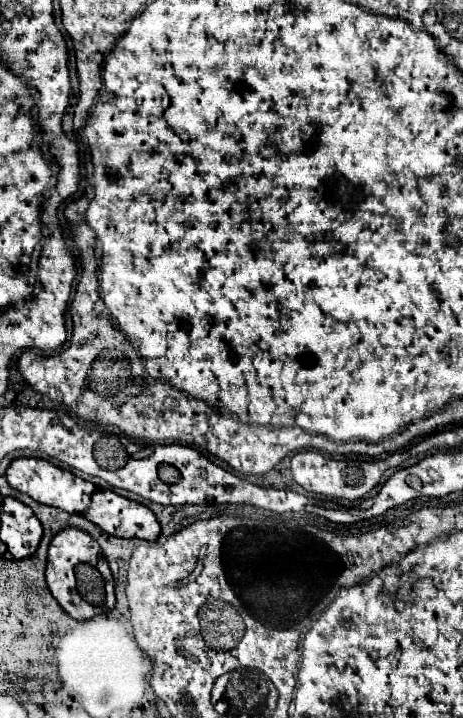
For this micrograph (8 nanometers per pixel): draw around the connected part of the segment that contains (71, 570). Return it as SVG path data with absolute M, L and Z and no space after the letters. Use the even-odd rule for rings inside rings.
M67 528L67 530L59 532L59 534L51 540L51 546L49 546L47 572L45 572L45 574L47 574L47 586L49 586L49 590L51 590L51 594L53 594L53 598L59 602L59 606L61 606L71 618L81 620L81 622L83 622L83 620L91 620L91 618L97 616L97 614L103 614L105 608L103 608L103 606L93 606L93 604L85 602L85 600L81 598L81 594L77 592L75 568L77 568L79 564L89 564L89 566L93 566L93 568L101 574L101 578L103 578L103 582L105 582L105 600L111 600L111 610L115 608L115 592L113 592L115 582L113 582L113 576L111 576L111 570L109 570L105 558L99 556L99 552L101 552L99 544L97 544L89 534L85 534L85 532L79 530L79 528Z

